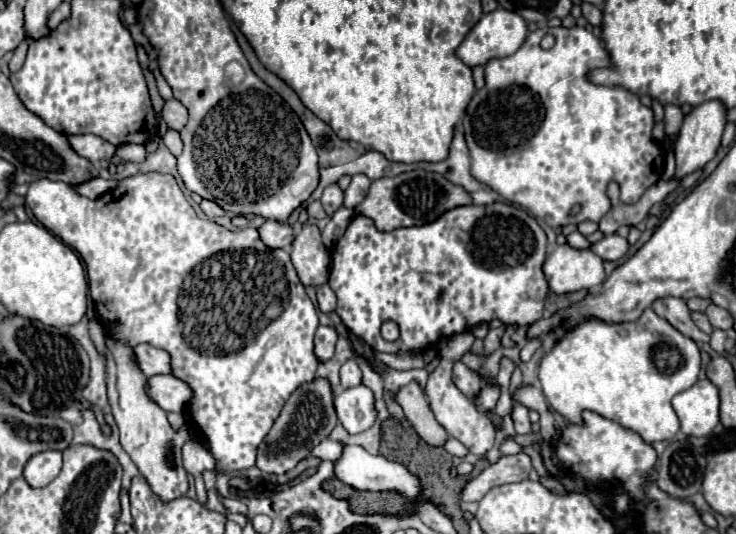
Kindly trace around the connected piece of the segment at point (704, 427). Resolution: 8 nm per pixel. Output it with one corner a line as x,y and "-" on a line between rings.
698,379
690,389
678,393
672,399
672,407
684,435
704,437
718,425
720,397
718,389
708,379

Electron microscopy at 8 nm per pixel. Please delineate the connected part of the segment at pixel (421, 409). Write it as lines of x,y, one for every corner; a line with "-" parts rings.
416,381
402,387
396,401
402,405
406,419
412,423
412,427
416,429
416,433
420,435
422,441
426,441
432,447
444,447
444,443
448,439
448,433
434,419
434,413
428,407
424,389

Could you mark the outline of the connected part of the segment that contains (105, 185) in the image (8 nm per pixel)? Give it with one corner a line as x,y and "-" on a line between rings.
96,177
96,179
90,179
90,181
86,181
86,183
76,185
74,189
76,189
80,195
88,197
88,199
98,199
98,197
104,195
106,191
114,189
116,185
118,185
118,181
106,181
106,179
102,179
102,177

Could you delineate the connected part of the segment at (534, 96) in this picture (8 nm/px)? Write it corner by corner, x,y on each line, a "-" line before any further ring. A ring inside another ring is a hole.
544,27
544,29
536,29
532,33
528,33
526,41
522,43
522,47
510,55
510,57
502,57
502,59
490,59
486,65
484,65
484,75
486,75
486,85
474,93
474,97
470,99
468,103
468,109
466,109
466,115
464,115
464,131
466,131
466,145
470,149
470,157
472,157
472,177
484,185
488,185
490,189
494,189
498,195
502,195
506,201
512,201
512,203
518,203
520,207
524,207
526,211
530,211
534,217
540,217
546,221
546,225
550,225
552,229
556,227
562,227
562,225
568,225
568,223
580,223
580,221
600,221
608,211
610,211
610,199
606,195
606,185
610,181
616,181
620,185
620,201
622,203
636,203
642,193
646,191
646,151
648,151
648,187
652,183
656,183
662,175
662,163
664,163
664,157
662,157
662,149
658,147
658,143
652,141
652,127
654,127
654,117
652,117
652,109
644,107
640,103
640,99
622,89
622,87
602,87
602,85
592,85
586,75
588,71
596,69
596,67
608,67
610,65
610,57
608,53
604,51
602,47
602,41
588,29
584,27
556,27
556,29
550,29
550,27
-
546,33
552,33
556,37
556,45
548,51
544,51
540,47
540,39
546,35
-
580,203
582,205
582,211
572,217
572,207

